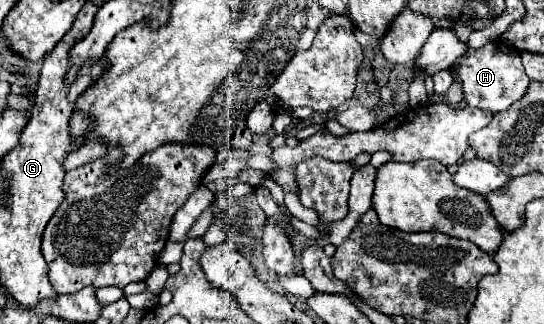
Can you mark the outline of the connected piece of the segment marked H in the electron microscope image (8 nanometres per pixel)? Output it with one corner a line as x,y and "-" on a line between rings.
490,41
488,45
484,45
482,49
478,51
472,51
464,57
458,59
462,67
456,69
458,77
462,79
462,85
464,85
464,101
470,105
470,107
480,107
480,109
486,109
486,111
492,111
492,113
498,113
498,111
506,111
512,103
516,103
528,89
528,75
524,73
524,67
522,67
522,61
520,61
520,55
508,47
504,47
504,43
496,43
496,41

